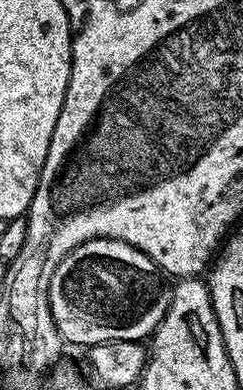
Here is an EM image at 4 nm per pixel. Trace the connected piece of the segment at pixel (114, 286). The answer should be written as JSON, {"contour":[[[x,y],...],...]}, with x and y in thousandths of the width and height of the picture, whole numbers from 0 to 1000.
{"contour":[[[469,610],[358,615],[235,679],[202,721],[202,777],[226,841],[280,885],[288,877],[292,885],[337,892],[457,872],[576,877],[609,869],[695,787],[700,746],[675,718],[683,721],[667,695],[646,690],[601,651],[572,646],[572,636]]]}

